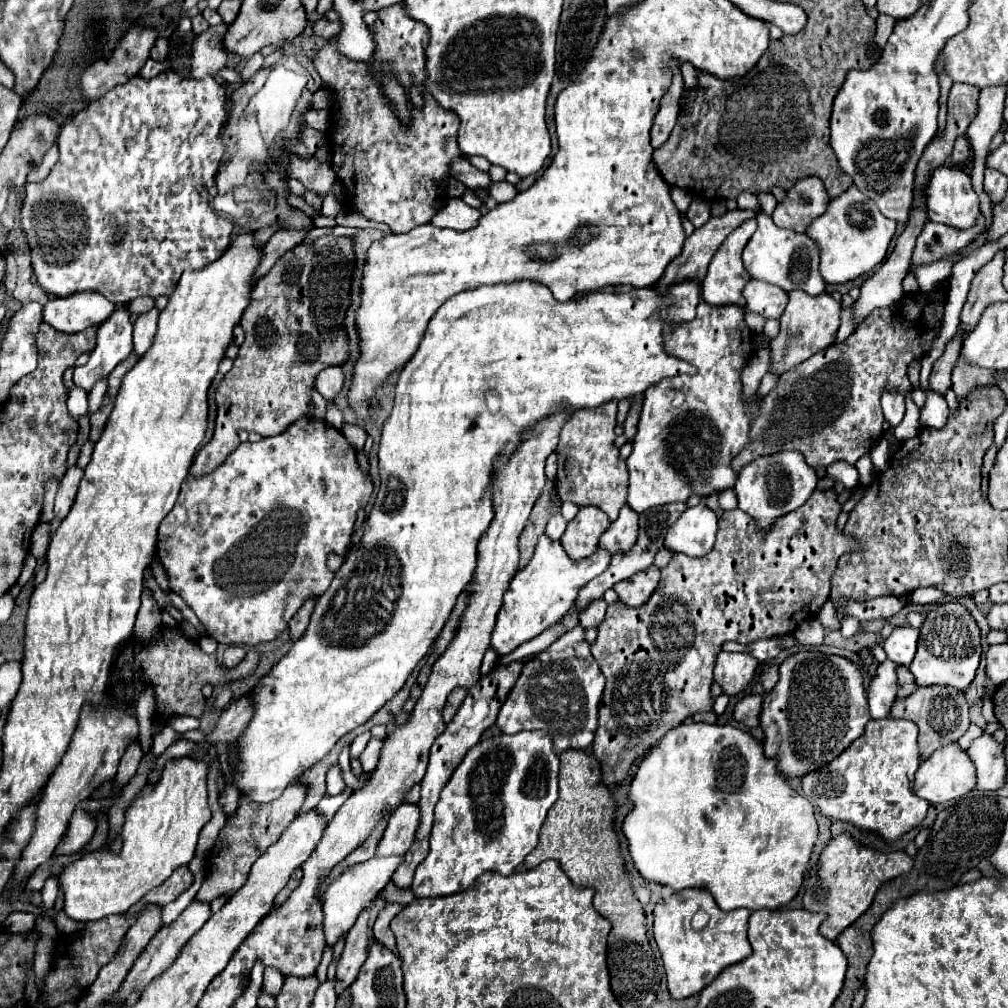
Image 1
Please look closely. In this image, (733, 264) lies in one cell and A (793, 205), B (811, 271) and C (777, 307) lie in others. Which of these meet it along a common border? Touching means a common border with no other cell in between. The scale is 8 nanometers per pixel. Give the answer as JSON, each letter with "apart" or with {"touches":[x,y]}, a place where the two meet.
{"A":"apart","B":{"touches":[744,246]},"C":{"touches":[742,290]}}

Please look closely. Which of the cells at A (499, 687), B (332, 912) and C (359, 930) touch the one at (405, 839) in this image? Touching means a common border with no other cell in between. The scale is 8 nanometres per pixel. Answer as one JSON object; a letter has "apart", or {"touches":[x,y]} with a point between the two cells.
{"A":{"touches":[416,829]},"B":{"touches":[387,856]},"C":"apart"}

